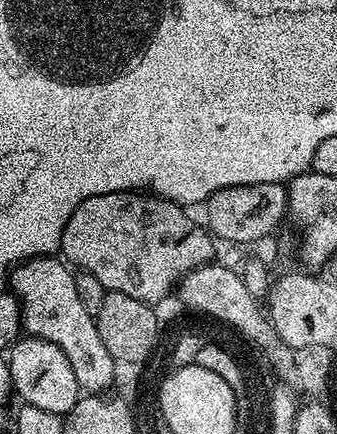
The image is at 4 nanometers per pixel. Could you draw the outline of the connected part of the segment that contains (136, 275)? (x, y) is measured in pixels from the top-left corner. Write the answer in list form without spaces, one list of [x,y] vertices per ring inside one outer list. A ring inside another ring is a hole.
[[[139,191],[93,195],[85,199],[85,203],[81,203],[73,215],[69,215],[69,223],[65,223],[59,247],[62,256],[72,266],[80,265],[78,268],[93,275],[93,279],[97,279],[104,289],[124,293],[138,301],[156,303],[165,300],[170,293],[172,296],[179,280],[189,275],[189,271],[212,264],[214,257],[211,256],[215,253],[216,242],[212,234],[187,213],[190,212],[184,206],[176,205],[166,197],[144,195]]]

